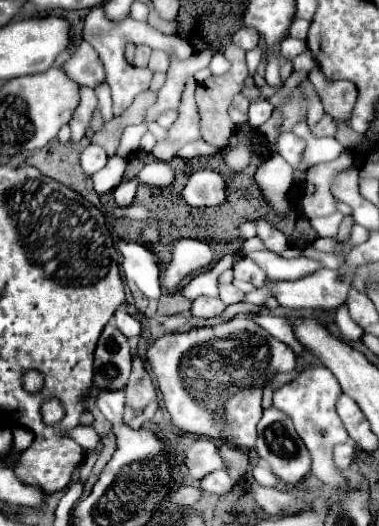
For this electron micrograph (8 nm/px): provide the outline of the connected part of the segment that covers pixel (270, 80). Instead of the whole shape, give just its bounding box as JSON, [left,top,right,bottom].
[265,55,283,87]

